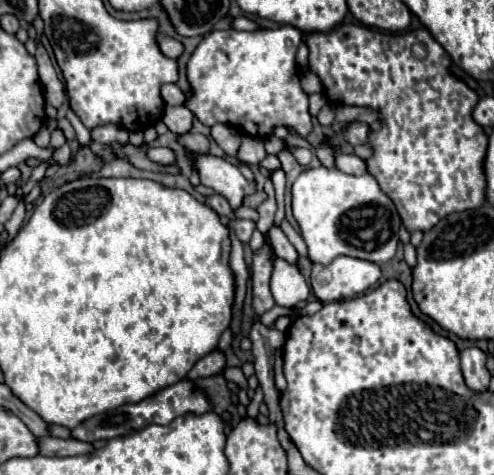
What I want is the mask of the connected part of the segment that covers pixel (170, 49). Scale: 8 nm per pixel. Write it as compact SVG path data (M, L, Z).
M160 36L160 38L158 38L158 46L160 46L162 54L168 56L168 58L178 58L178 56L182 54L182 44L180 44L178 40L174 40L174 38Z

